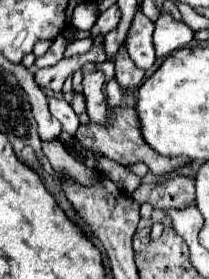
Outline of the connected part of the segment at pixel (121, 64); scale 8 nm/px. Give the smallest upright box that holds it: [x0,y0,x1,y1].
[112,45,144,91]

